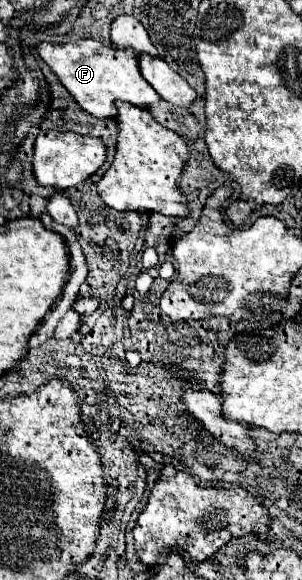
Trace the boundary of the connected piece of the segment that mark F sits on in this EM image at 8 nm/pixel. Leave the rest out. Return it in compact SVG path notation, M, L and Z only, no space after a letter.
M76 41L68 45L38 45L38 55L52 67L60 83L76 99L76 103L90 115L98 119L114 119L118 115L116 101L128 101L136 107L150 107L160 101L158 93L142 77L138 65L138 53L134 49L114 49L106 47L100 41Z

